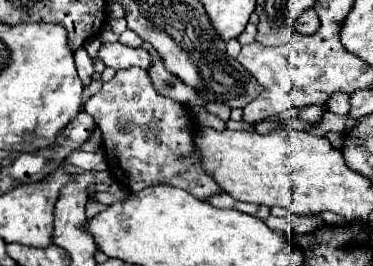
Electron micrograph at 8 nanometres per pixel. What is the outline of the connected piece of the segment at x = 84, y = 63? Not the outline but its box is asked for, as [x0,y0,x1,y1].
[75,47,93,85]

